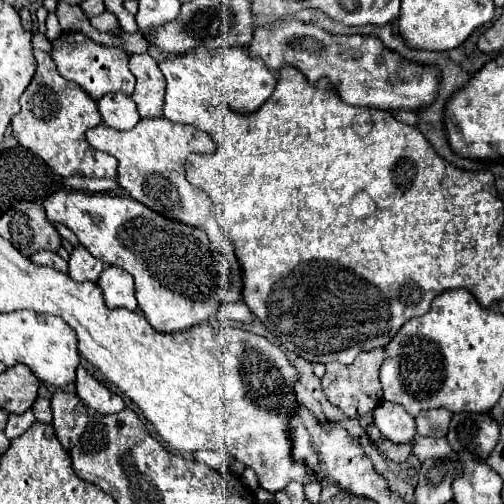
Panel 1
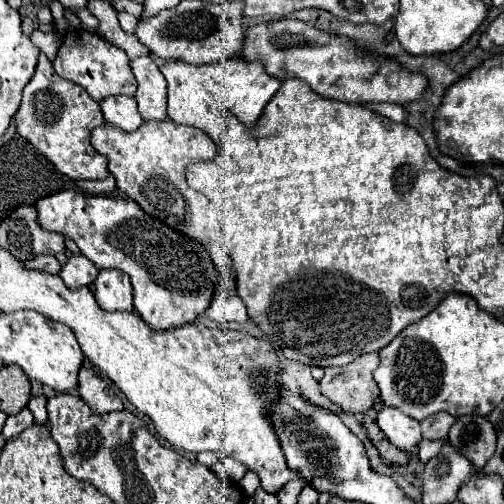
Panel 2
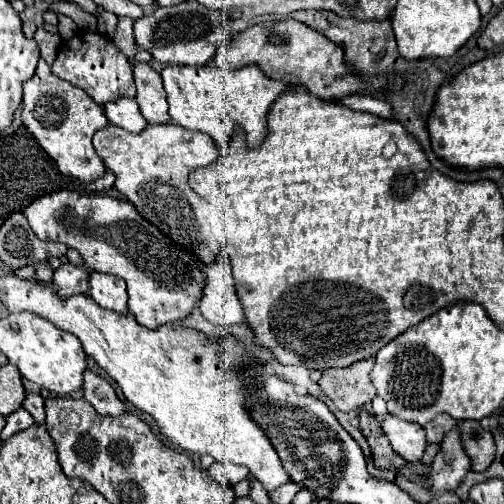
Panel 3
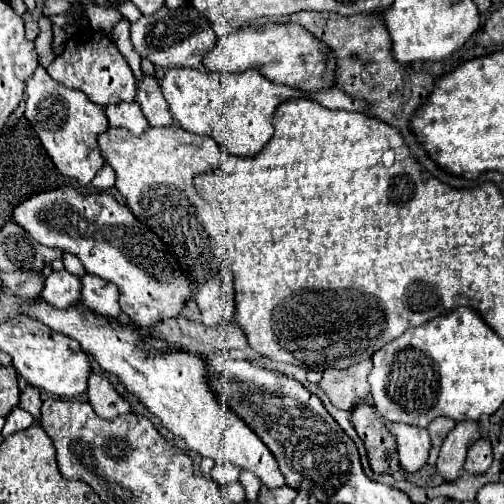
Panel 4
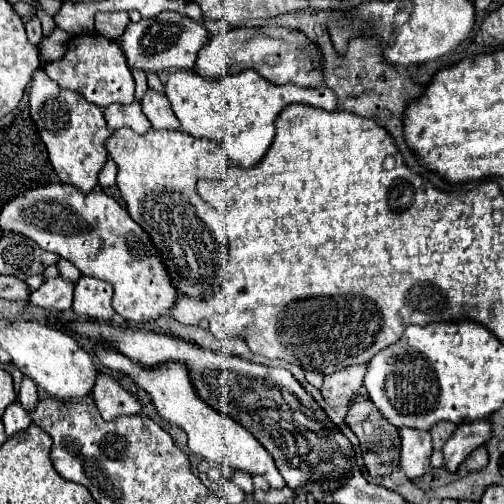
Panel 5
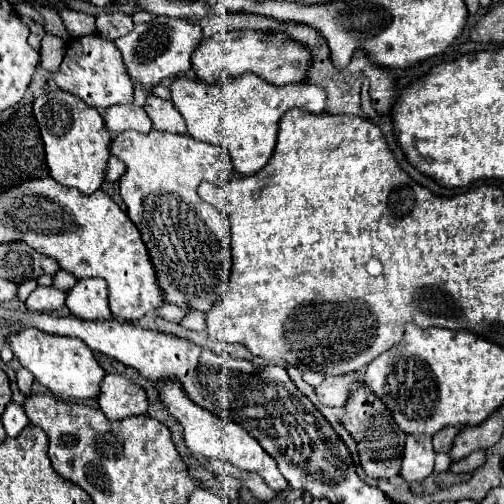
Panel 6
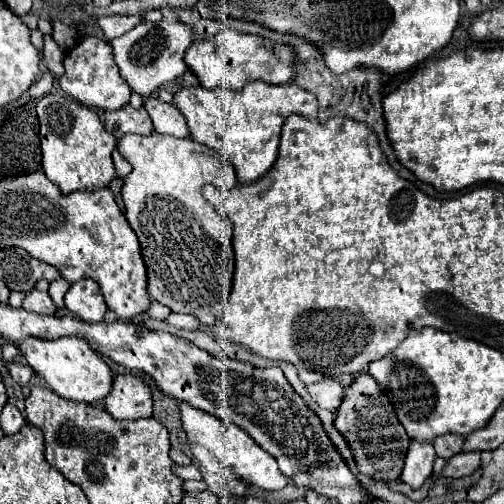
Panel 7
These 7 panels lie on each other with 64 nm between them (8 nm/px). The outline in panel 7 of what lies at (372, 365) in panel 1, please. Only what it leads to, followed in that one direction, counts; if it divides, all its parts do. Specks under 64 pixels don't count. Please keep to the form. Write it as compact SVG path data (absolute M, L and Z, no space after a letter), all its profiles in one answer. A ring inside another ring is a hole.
M324 378L316 384L308 386L308 394L314 398L314 402L326 410L336 410L340 406L342 394L344 394L344 386L338 380L332 378Z

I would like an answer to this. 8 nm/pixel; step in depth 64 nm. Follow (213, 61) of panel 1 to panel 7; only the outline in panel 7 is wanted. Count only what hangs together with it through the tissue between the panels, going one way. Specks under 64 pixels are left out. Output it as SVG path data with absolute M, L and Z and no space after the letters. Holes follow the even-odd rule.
M260 80L248 82L242 92L232 92L226 88L206 90L202 86L182 88L174 94L174 104L184 114L190 134L196 142L226 156L234 168L240 184L252 184L262 178L278 158L280 128L290 114L314 116L318 112L316 96L304 92L296 84L264 84Z

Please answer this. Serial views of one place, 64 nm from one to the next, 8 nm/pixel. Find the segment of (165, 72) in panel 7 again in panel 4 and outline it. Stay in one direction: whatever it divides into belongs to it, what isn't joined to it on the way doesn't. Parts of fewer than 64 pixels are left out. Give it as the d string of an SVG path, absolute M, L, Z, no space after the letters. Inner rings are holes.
M192 6L184 8L160 8L152 16L142 16L130 26L130 40L140 58L150 60L160 68L200 68L204 50L210 50L216 42L216 34L210 22Z

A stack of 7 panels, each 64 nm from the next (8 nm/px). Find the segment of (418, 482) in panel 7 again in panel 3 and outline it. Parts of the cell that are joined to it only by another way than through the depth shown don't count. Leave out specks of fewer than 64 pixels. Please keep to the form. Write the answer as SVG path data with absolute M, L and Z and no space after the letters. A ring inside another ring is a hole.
M386 416L382 420L382 430L390 438L396 454L402 456L408 464L422 460L424 448L428 444L426 432L422 426L406 422L406 420L396 420L396 416Z

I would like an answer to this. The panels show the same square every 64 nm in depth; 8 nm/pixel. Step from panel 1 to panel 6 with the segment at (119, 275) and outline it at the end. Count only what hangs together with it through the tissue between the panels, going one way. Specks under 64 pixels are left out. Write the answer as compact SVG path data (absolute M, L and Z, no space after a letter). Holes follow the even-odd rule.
M100 278L78 280L66 296L68 310L82 320L108 320L112 312L108 308L106 284Z

